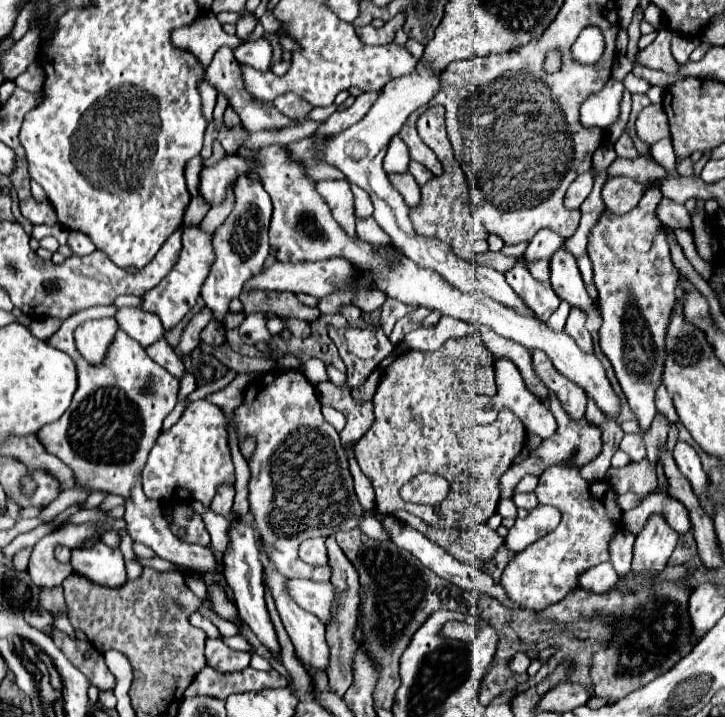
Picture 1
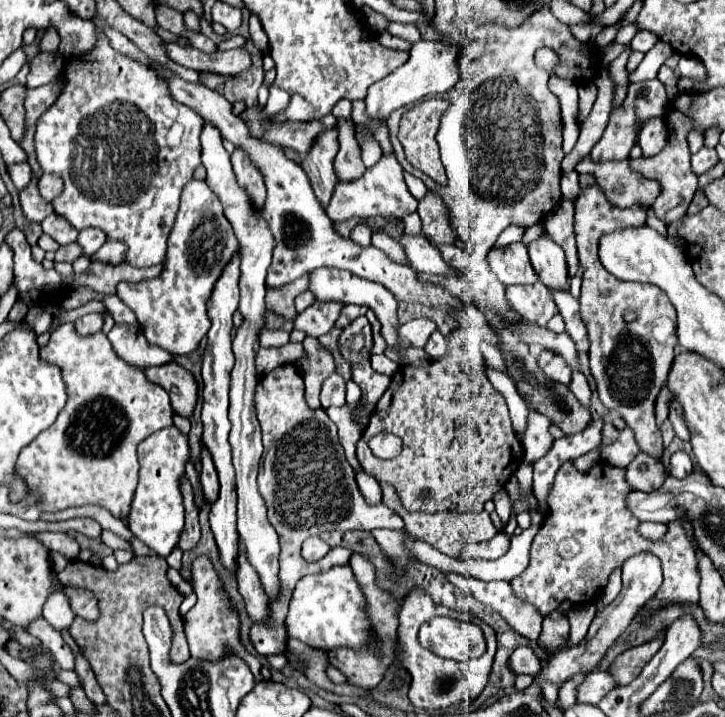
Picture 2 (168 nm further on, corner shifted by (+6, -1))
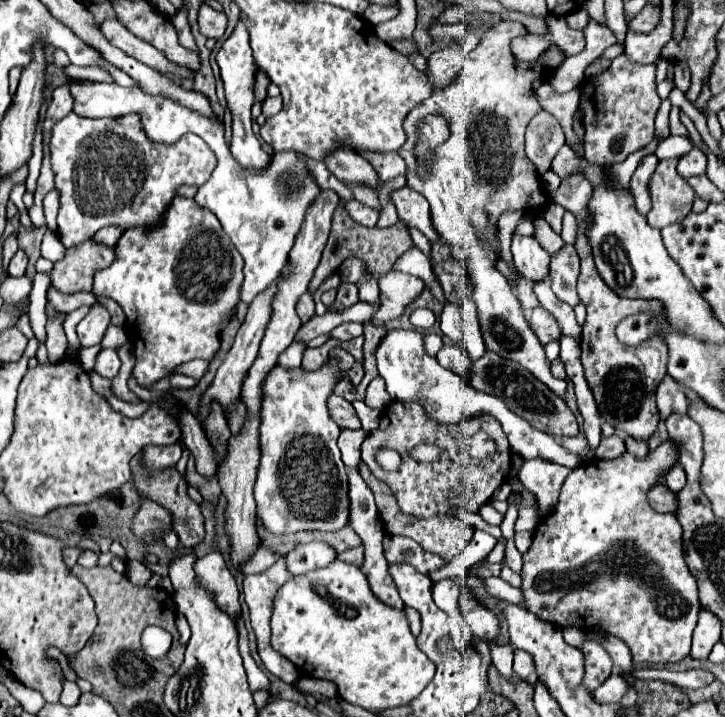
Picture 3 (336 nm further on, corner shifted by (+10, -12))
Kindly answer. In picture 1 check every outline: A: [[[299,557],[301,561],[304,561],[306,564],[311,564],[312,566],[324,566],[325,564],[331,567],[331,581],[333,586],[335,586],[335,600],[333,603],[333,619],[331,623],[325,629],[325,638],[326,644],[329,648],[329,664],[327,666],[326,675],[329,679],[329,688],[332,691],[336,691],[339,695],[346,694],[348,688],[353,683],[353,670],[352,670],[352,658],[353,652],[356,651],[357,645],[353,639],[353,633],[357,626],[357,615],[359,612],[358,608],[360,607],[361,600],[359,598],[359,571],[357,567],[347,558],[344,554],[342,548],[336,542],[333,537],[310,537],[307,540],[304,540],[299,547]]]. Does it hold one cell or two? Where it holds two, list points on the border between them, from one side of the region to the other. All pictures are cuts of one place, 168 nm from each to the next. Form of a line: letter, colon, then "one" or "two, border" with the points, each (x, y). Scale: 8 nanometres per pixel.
A: two, border (325, 537), (324, 543), (329, 564)

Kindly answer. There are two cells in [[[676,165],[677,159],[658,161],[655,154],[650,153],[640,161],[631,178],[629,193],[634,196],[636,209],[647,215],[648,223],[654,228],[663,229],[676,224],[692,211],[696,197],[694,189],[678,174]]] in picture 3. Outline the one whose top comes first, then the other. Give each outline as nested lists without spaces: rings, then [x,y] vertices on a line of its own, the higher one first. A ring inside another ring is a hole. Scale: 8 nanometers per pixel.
[[[653,153],[645,156],[636,167],[630,181],[629,193],[634,196],[638,212],[644,215],[647,215],[652,208],[649,182],[658,162],[658,158]]]
[[[677,159],[660,160],[651,176],[652,208],[648,211],[647,221],[654,228],[676,224],[692,211],[696,197],[694,189],[678,174],[676,165]]]

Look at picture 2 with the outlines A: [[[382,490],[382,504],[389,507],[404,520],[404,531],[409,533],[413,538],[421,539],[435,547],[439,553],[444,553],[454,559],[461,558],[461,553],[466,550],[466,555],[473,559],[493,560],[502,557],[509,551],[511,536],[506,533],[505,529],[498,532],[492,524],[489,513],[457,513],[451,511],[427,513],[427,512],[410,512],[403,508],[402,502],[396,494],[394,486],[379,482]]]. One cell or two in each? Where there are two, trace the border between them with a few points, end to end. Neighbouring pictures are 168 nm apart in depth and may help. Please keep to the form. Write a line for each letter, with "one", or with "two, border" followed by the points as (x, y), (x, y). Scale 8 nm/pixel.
A: two, border (498, 533), (488, 540), (470, 543), (466, 549)

